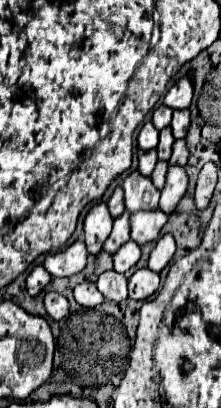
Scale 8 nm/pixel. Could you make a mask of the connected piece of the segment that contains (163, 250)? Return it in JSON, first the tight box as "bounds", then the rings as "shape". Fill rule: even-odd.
{"bounds":[148,234,176,272],"shape":[[[164,234],[164,236],[156,242],[156,246],[154,246],[152,254],[150,254],[148,268],[154,270],[154,272],[160,272],[160,270],[172,260],[174,252],[176,252],[176,244],[174,244],[172,234]]]}

